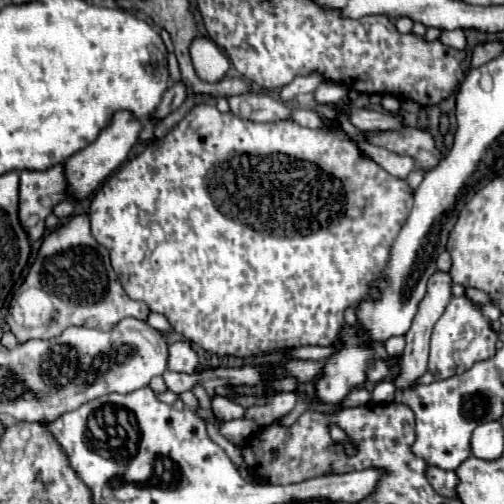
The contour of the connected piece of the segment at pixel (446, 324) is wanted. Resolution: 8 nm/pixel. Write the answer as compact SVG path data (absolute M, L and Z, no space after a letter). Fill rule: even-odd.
M466 295L452 297L444 315L438 319L432 341L430 341L430 363L428 369L436 379L450 379L454 375L462 375L462 371L470 369L478 359L488 359L496 351L498 333L492 327L492 321L480 311L480 307L470 301Z

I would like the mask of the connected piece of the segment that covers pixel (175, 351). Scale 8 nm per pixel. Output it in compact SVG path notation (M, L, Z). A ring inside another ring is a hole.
M176 341L168 347L168 369L174 373L190 373L198 365L198 355L188 341Z

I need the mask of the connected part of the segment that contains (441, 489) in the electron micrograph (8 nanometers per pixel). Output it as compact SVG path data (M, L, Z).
M428 467L426 469L426 479L434 487L434 491L438 491L440 495L456 497L454 487L458 483L458 477L456 477L454 471L444 471L444 469L438 469L438 467Z

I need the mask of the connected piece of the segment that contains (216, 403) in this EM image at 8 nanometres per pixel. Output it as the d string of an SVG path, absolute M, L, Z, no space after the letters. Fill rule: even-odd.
M216 395L212 399L212 411L214 411L216 419L220 419L220 421L232 421L232 419L244 417L244 409L240 405L236 405L230 399L220 397L220 395Z

